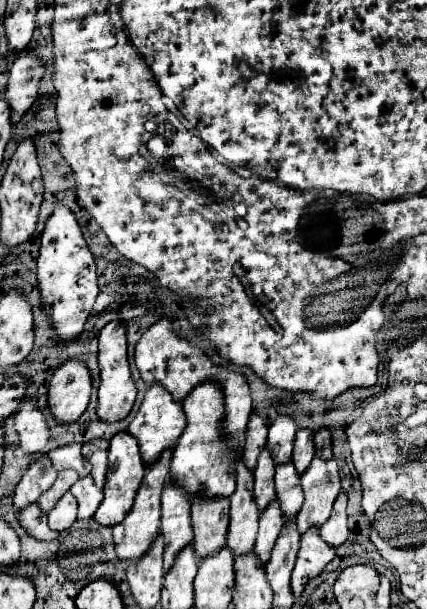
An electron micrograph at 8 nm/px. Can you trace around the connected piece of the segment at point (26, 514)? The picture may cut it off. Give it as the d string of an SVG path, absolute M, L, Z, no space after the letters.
M37 504L33 506L27 506L23 512L17 514L19 518L19 524L23 526L23 530L37 538L37 540L43 540L43 542L49 542L49 540L55 540L59 534L53 532L49 526L47 526L47 516L43 516L43 512L39 510Z

